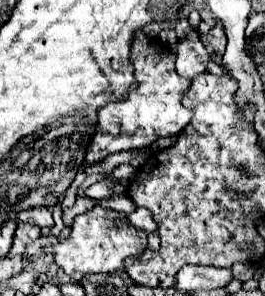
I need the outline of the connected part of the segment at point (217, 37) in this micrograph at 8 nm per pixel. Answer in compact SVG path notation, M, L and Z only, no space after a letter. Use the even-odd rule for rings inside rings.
M221 24L213 26L211 32L207 34L207 42L205 42L205 48L211 56L211 60L215 64L221 64L221 56L223 56L223 50L225 50L225 44L227 44L227 38L225 38L225 30Z

